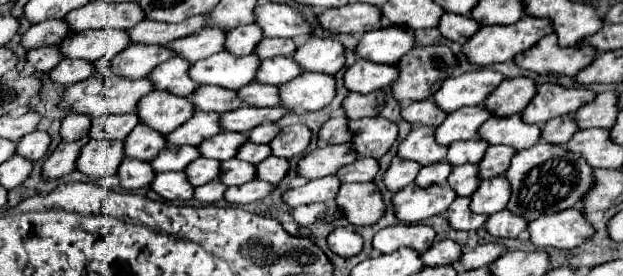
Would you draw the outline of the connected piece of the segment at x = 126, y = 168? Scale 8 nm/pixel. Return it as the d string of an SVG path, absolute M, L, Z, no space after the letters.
M125 158L119 166L117 176L119 176L123 188L135 190L135 188L149 186L155 178L155 172L153 172L151 162L147 162L147 160L129 160L129 158Z

